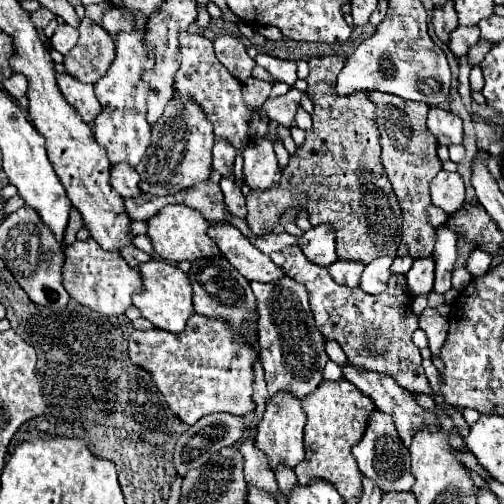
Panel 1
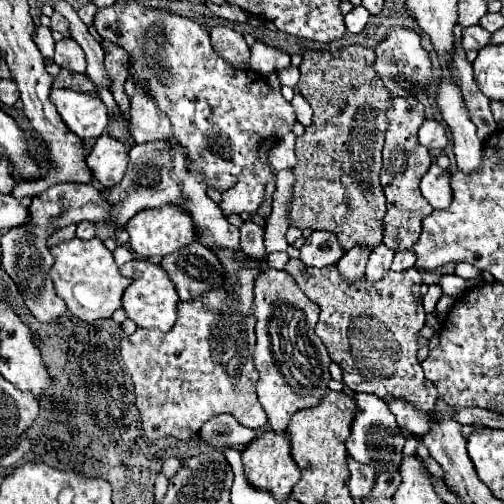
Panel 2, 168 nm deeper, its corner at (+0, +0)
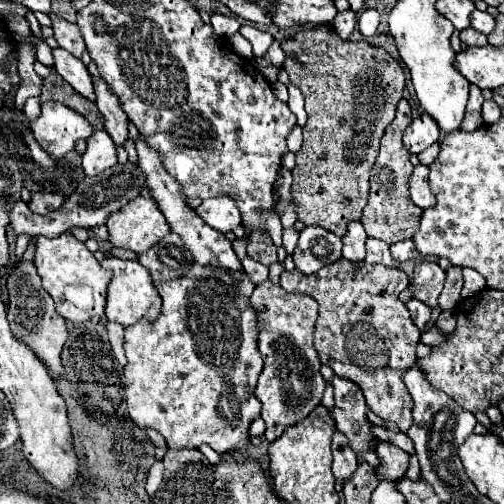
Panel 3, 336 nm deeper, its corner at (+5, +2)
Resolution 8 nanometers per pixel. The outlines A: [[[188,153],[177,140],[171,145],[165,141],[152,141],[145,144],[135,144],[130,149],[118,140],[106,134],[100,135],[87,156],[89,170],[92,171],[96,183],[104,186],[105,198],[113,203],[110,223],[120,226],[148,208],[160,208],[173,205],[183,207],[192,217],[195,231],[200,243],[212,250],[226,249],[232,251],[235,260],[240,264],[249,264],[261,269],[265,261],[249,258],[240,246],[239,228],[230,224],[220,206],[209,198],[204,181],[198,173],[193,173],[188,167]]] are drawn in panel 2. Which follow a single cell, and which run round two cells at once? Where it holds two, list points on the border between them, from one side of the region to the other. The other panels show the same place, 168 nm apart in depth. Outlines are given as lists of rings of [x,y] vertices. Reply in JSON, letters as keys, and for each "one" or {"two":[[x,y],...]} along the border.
{"A":{"two":[[129,149],[128,163],[123,176],[119,182],[105,189]]}}

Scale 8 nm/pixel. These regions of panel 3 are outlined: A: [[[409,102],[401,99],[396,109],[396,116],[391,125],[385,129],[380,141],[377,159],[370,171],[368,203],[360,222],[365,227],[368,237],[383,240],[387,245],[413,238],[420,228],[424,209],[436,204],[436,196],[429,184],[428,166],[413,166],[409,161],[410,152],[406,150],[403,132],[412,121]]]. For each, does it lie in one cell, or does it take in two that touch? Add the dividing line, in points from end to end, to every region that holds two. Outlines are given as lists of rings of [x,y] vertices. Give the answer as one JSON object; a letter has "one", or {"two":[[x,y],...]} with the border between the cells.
{"A":{"two":[[414,166],[408,177],[409,197],[423,209]]}}

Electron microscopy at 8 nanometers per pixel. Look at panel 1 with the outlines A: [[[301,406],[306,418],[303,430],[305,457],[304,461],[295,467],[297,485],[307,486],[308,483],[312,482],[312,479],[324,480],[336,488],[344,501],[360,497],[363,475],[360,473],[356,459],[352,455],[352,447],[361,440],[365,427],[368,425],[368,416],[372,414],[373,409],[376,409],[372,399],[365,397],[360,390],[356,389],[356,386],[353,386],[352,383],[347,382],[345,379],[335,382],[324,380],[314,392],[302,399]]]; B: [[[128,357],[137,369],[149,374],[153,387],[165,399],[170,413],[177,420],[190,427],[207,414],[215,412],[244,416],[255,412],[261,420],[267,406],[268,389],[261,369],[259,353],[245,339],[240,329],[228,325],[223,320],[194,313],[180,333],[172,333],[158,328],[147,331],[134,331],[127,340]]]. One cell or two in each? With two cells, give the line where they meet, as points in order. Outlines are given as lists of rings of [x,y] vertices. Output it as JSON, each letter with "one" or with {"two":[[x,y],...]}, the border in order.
{"A":"one","B":{"two":[[258,359],[254,362],[253,367],[254,381],[251,395],[255,403],[255,411]]}}

